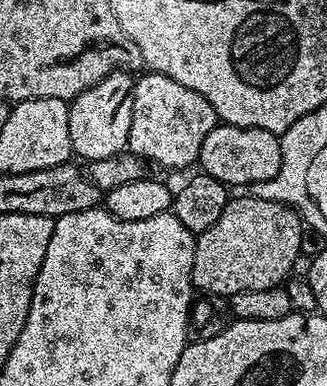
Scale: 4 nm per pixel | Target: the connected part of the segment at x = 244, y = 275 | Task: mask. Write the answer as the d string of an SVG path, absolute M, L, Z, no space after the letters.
M245 196L233 197L222 216L198 235L194 248L193 287L201 295L231 299L238 292L279 286L293 273L306 227L291 206Z

